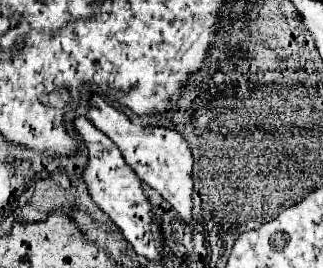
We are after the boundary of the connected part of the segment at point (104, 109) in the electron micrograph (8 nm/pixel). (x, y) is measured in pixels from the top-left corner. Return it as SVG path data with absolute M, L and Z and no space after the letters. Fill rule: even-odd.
M100 95L90 97L88 119L116 143L116 147L122 151L126 163L134 169L134 173L140 177L140 181L144 181L146 185L156 189L178 211L178 215L188 223L192 217L192 209L190 209L190 203L192 203L192 153L190 153L188 143L182 139L182 135L172 129L164 129L164 127L136 125L122 111L108 105Z

